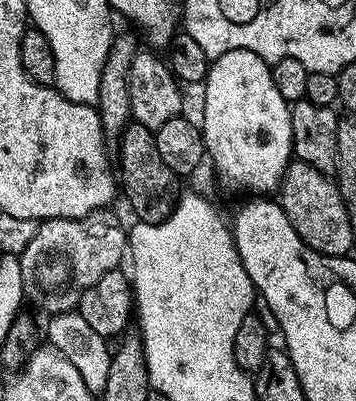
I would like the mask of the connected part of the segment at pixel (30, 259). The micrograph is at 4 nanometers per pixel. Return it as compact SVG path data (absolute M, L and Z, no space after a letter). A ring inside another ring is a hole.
M109 208L93 209L83 217L53 217L38 225L32 243L24 247L18 257L22 291L30 301L46 315L69 313L77 310L80 295L100 275L119 268L128 253L128 229L118 222L118 217Z

